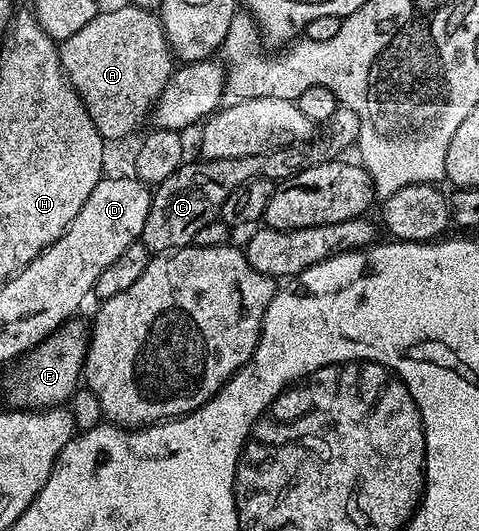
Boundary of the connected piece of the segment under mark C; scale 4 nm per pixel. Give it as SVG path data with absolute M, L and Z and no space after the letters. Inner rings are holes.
M338 105L336 112L324 123L325 135L314 136L307 142L297 142L293 146L275 148L271 152L263 152L259 156L235 156L219 160L186 161L174 174L167 176L161 185L152 191L151 208L147 212L147 224L143 224L140 241L154 255L177 250L180 246L192 243L195 232L206 224L218 221L223 203L239 184L247 184L247 180L266 178L275 184L286 182L293 174L303 172L312 166L340 159L345 149L352 147L357 141L359 132L359 116L351 112L351 108Z

